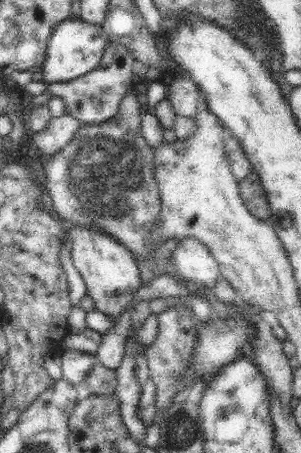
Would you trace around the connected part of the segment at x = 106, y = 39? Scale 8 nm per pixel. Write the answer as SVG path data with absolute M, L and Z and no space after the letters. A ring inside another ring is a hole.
M72 16L60 23L52 36L47 63L41 67L44 80L49 83L70 82L95 71L103 63L111 39L104 27L82 20L81 17Z

